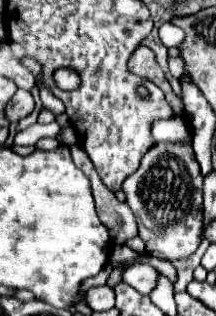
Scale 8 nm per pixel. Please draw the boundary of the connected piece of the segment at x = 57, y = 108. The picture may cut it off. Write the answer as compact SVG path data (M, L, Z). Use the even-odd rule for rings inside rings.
M41 90L41 102L43 102L43 108L45 110L51 110L55 116L59 116L59 114L63 114L65 112L65 106L63 106L63 102L59 100L59 98L55 98L49 90Z

